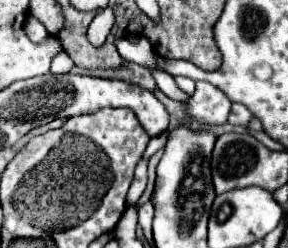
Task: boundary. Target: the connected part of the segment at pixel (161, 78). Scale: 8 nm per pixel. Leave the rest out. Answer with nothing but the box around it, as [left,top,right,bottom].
[152,71,188,101]

